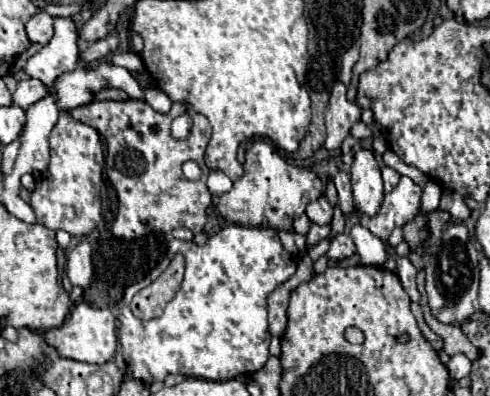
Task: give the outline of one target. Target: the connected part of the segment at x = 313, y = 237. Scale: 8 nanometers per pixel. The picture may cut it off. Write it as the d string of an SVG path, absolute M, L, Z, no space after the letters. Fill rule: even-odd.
M312 225L306 235L306 247L314 247L320 239L326 239L330 233L330 225Z

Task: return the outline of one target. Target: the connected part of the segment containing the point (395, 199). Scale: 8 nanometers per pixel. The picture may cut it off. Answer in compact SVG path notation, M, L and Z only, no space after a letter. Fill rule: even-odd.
M402 177L394 191L386 193L376 217L360 217L360 225L380 239L388 239L394 227L402 227L418 213L422 189L408 177Z

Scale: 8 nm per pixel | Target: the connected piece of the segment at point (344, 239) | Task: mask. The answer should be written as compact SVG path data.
M336 235L332 241L330 241L330 249L328 249L328 257L330 259L346 259L346 257L352 257L356 253L356 247L352 243L352 239L348 235Z

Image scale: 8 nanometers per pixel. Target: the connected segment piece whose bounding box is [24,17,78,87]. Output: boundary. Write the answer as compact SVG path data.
M70 17L54 19L54 37L40 53L28 59L24 73L32 79L40 79L44 85L54 85L54 81L78 67L78 41L76 25Z

